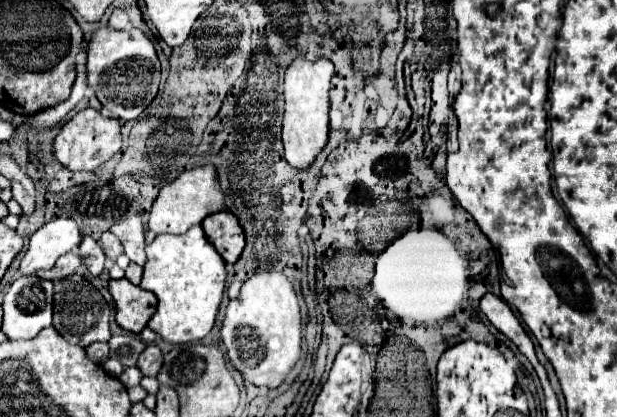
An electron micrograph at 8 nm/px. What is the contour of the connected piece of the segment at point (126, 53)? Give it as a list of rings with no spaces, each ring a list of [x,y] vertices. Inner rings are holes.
[[[109,27],[97,29],[87,45],[87,75],[103,107],[119,119],[137,119],[153,101],[159,87],[159,59],[151,39],[139,29],[115,31]]]

